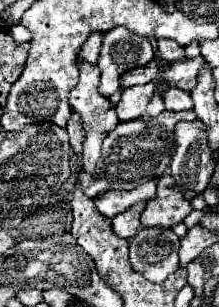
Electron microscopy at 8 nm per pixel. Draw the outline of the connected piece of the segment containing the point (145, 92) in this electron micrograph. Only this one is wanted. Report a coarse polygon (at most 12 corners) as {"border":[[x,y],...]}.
{"border":[[158,84],[124,88],[116,106],[122,122],[140,118]]}

